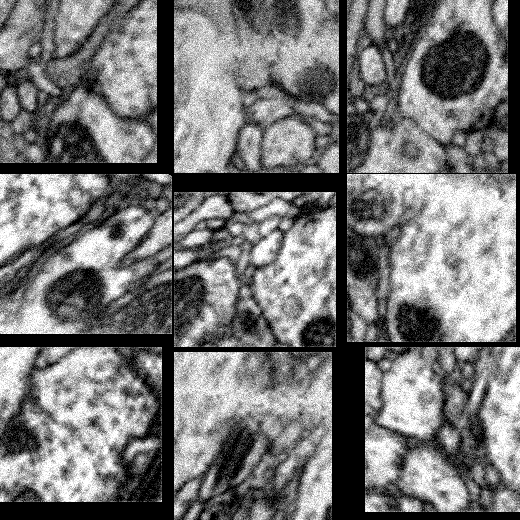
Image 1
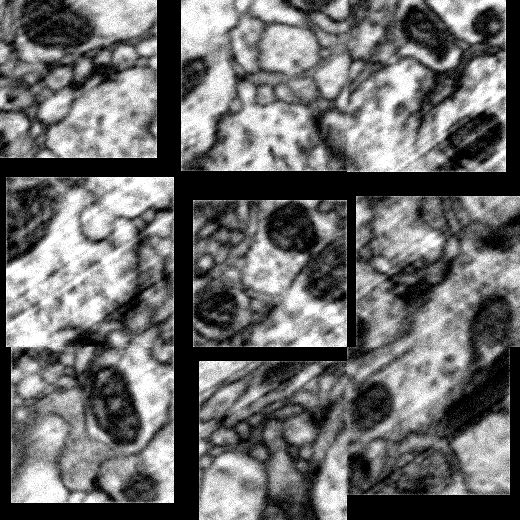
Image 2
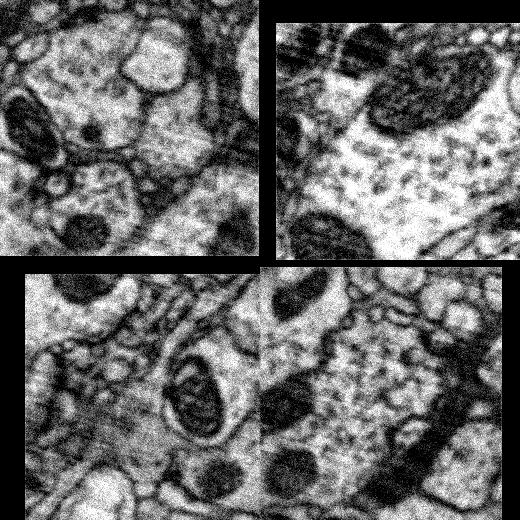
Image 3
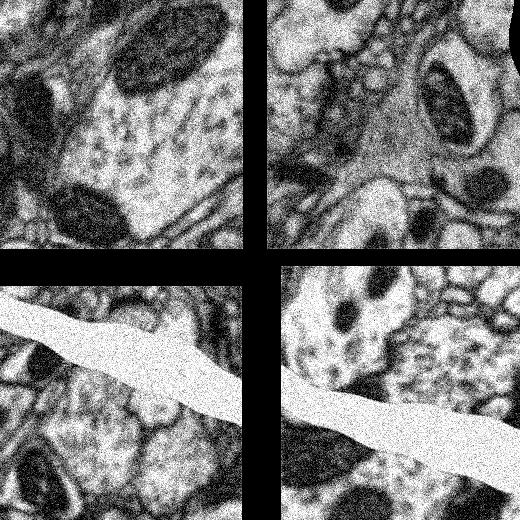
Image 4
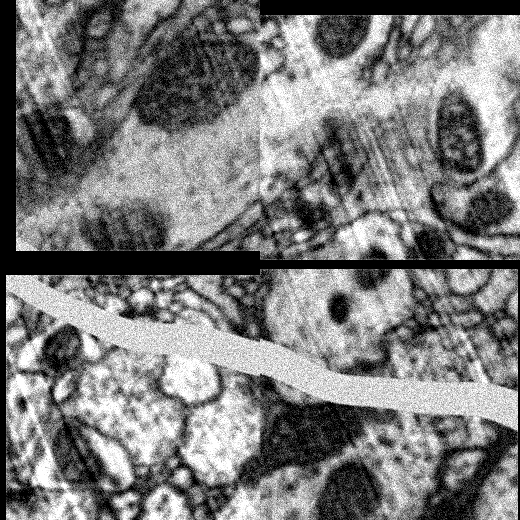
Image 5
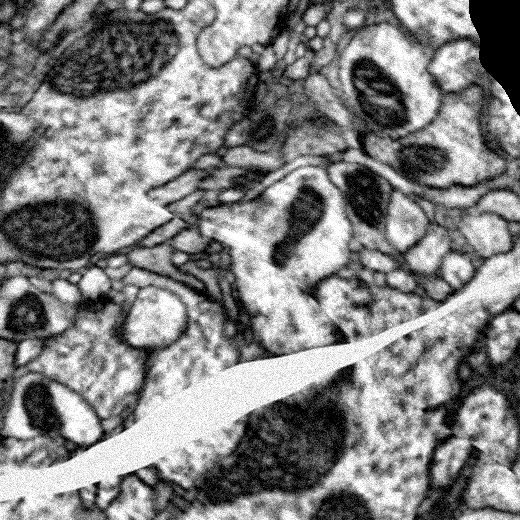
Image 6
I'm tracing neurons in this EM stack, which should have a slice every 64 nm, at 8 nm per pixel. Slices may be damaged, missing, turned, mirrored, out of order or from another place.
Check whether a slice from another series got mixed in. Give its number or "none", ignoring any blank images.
none

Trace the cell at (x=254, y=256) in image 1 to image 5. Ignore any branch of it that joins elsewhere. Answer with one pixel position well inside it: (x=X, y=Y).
(x=65, y=386)

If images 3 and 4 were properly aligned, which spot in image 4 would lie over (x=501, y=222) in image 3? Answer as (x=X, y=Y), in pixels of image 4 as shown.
(x=235, y=189)

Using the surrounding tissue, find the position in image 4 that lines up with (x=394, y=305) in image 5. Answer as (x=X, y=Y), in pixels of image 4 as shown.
(x=397, y=308)

